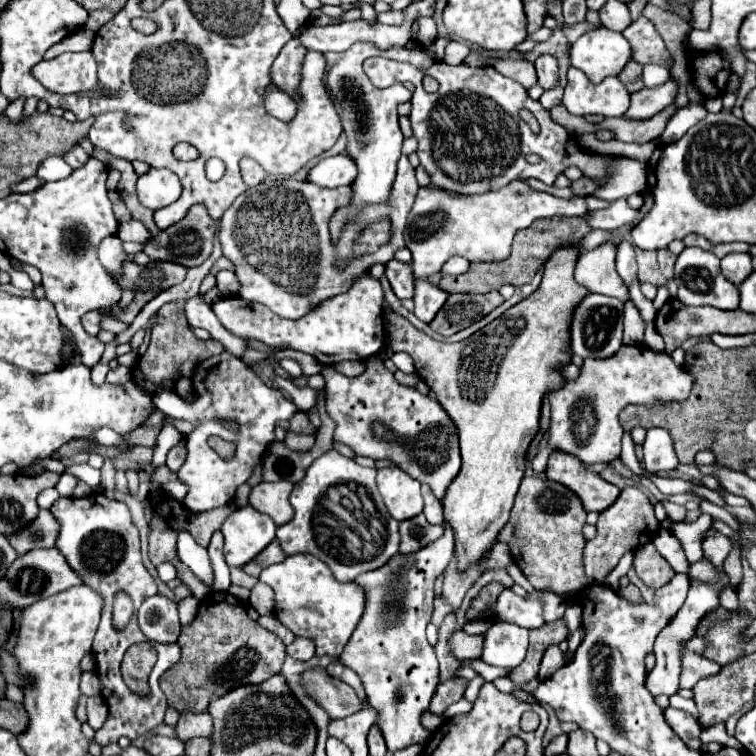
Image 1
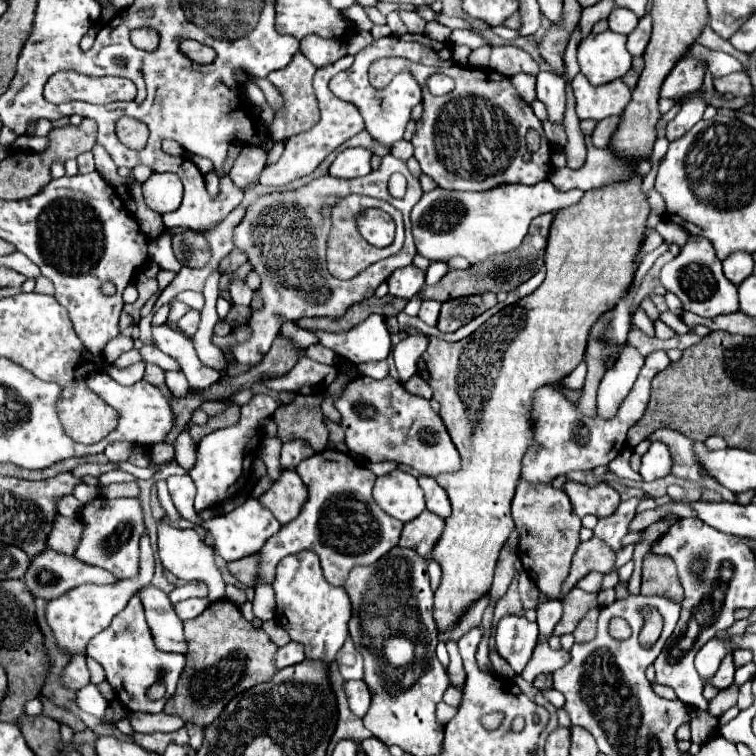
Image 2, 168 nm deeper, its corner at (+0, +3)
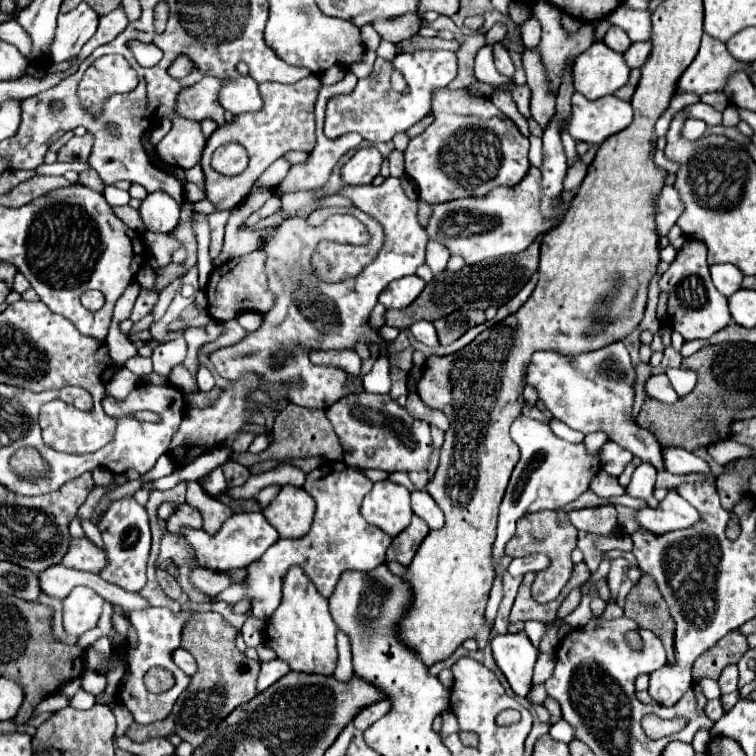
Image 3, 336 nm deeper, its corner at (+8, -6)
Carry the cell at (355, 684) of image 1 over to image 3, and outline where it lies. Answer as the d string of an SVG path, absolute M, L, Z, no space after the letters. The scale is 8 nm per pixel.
M338 631L338 665L334 669L334 677L338 681L350 681L354 677L354 669L352 669L352 655L350 655L350 641L348 637Z

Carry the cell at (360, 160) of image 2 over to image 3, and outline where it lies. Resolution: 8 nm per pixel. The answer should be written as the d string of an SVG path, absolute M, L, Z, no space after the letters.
M376 147L358 149L350 161L340 169L340 177L346 185L366 185L380 173L382 155Z

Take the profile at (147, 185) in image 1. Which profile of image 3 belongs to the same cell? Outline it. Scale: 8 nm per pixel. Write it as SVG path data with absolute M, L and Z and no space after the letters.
M164 191L148 193L148 197L140 205L140 215L148 231L152 233L168 233L176 227L180 205Z

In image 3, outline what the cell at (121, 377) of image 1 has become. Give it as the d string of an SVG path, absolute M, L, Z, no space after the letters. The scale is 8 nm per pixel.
M140 355L130 357L130 359L124 363L124 367L130 369L130 371L132 371L134 375L138 375L138 377L144 377L144 375L152 373L152 361L150 361L150 357L140 357Z

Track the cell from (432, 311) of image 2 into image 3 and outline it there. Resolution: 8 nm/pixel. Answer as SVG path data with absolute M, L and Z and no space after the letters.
M416 321L414 325L410 325L410 331L412 331L412 335L420 341L420 343L424 343L424 345L438 345L438 337L436 337L436 329L434 329L434 325L430 323L430 321Z

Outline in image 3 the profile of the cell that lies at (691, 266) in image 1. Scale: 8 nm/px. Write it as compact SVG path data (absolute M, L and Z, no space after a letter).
M686 241L678 251L674 263L658 279L660 293L668 295L668 317L672 329L676 329L684 339L708 339L712 333L726 327L732 317L728 311L728 301L714 287L706 263L706 245L700 241Z

